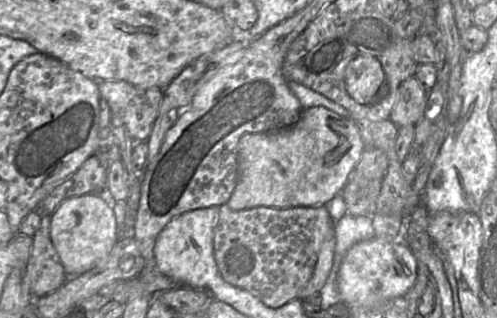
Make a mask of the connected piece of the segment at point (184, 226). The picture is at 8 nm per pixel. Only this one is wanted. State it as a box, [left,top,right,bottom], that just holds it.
[154,207,226,297]

